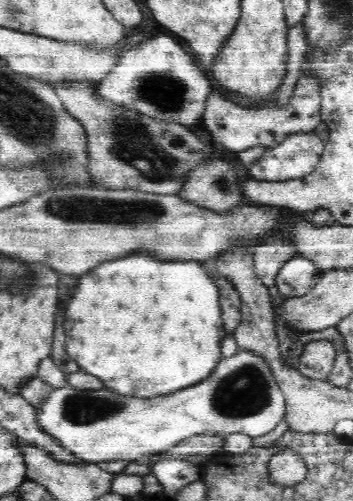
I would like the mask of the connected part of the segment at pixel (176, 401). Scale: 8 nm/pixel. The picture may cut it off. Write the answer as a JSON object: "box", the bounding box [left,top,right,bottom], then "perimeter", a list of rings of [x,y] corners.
{"box":[36,349,285,463],"perimeter":[[[239,349],[232,357],[223,357],[215,368],[216,373],[208,381],[182,389],[180,393],[167,393],[168,397],[148,398],[148,401],[134,396],[122,396],[106,388],[80,390],[66,384],[52,389],[48,397],[40,403],[36,409],[36,423],[40,424],[40,430],[52,436],[60,447],[76,454],[81,460],[97,463],[114,459],[134,460],[142,455],[166,451],[195,435],[210,433],[225,437],[231,433],[243,433],[254,438],[272,431],[285,417],[284,394],[262,356]]]}

